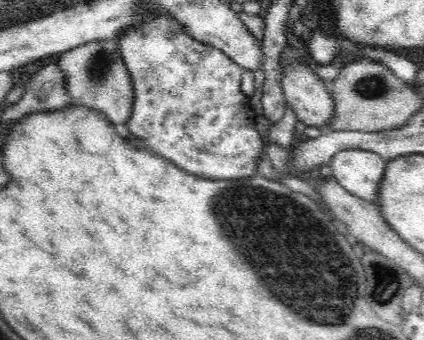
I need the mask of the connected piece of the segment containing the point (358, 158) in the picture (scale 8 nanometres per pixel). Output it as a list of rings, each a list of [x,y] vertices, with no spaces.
[[[347,149],[331,159],[333,177],[353,196],[379,207],[380,181],[387,169],[386,160],[377,153]]]

